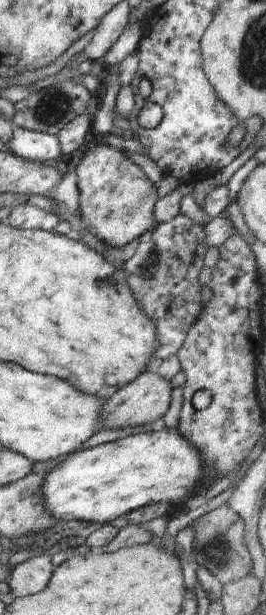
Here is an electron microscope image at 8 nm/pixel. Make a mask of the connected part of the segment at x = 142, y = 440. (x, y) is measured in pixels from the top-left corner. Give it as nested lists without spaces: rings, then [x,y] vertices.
[[[164,428],[161,431],[146,431],[136,435],[129,435],[128,437],[117,439],[115,441],[100,444],[91,449],[84,450],[80,453],[72,453],[67,455],[64,461],[61,461],[55,468],[52,468],[45,476],[44,483],[41,485],[41,494],[43,495],[45,506],[58,521],[82,520],[90,523],[109,524],[110,521],[118,519],[131,511],[136,511],[144,506],[150,504],[165,503],[170,505],[182,505],[186,503],[190,497],[195,495],[205,495],[207,481],[205,480],[205,463],[201,458],[200,452],[193,446],[179,431],[178,429]]]

